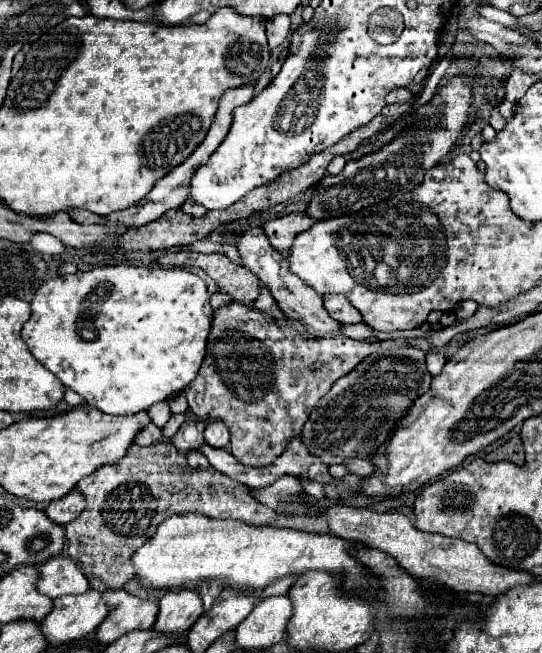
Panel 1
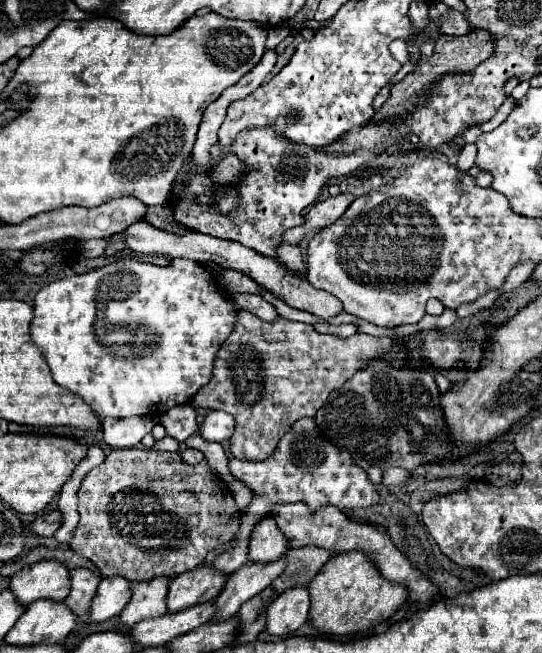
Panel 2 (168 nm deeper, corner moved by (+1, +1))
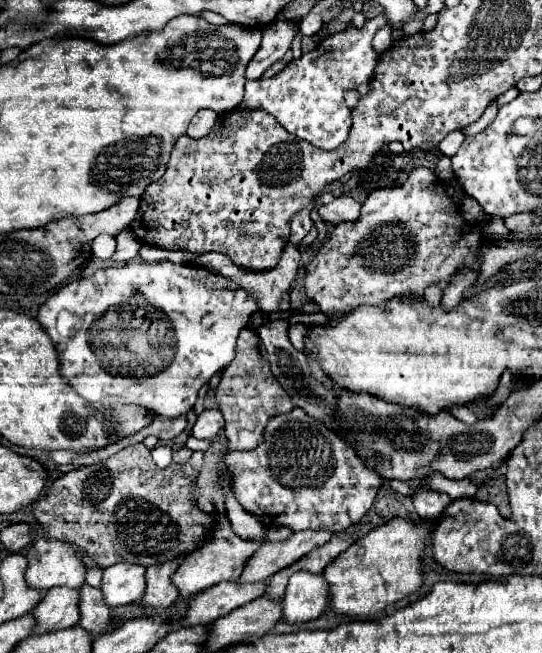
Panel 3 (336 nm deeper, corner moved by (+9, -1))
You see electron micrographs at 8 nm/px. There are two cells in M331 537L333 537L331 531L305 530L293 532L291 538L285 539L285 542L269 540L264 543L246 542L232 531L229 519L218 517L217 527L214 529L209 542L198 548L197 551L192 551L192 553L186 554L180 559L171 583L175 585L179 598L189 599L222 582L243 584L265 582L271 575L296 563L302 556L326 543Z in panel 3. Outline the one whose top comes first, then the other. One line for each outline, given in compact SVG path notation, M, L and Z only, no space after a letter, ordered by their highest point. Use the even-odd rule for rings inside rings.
M218 517L217 527L214 529L211 539L190 554L186 554L179 561L178 569L174 572L171 583L175 585L179 598L189 599L199 595L215 584L222 582L237 582L244 568L246 560L249 559L261 543L246 542L232 531L229 519Z
M305 530L293 532L291 538L285 539L285 542L267 540L246 560L237 583L265 582L271 575L296 563L302 556L326 543L331 537L331 531Z

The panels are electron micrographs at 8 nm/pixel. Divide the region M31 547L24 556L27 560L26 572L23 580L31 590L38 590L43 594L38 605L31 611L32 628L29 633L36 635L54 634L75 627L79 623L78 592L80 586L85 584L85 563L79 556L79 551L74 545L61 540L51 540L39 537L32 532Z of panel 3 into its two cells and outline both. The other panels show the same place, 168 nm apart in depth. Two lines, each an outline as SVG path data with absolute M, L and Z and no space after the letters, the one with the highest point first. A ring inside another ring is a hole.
M35 530L31 536L33 538L31 547L24 554L27 560L27 569L26 572L23 572L23 580L31 590L38 590L41 593L56 587L78 590L85 584L85 563L74 545L61 540L46 540L39 537Z
M56 587L42 594L42 599L31 611L32 628L29 633L54 634L79 623L77 589Z

